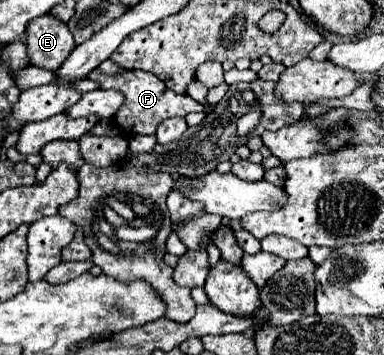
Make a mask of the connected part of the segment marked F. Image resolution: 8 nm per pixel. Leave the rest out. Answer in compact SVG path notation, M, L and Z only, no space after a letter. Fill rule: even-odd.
M125 71L121 75L105 75L103 73L103 75L95 77L95 81L99 81L103 89L111 87L111 89L117 89L117 91L121 91L125 95L123 109L113 117L113 121L121 129L123 137L155 135L155 129L157 129L157 125L163 119L169 119L169 117L185 117L191 111L203 111L205 109L193 97L189 97L185 93L179 95L179 93L171 91L169 87L165 87L165 83L161 79L155 79L155 75L145 73L145 71Z

